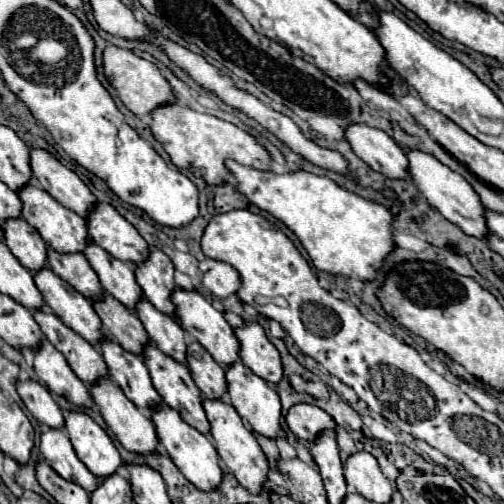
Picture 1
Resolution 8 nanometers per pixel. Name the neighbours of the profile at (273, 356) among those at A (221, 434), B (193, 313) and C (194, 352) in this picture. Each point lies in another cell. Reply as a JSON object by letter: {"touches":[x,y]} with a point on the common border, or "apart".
{"A":"apart","B":{"touches":[238,343]},"C":"apart"}

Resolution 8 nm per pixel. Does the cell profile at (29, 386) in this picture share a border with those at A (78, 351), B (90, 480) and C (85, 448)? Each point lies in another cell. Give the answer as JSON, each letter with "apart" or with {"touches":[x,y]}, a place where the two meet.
{"A":"apart","B":{"touches":[54,427]},"C":{"touches":[64,420]}}

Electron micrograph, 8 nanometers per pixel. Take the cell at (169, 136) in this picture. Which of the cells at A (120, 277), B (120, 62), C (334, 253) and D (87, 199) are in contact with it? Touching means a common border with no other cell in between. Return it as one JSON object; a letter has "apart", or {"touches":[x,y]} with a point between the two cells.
{"A":"apart","B":{"touches":[160,106]},"C":{"touches":[241,164]},"D":"apart"}

